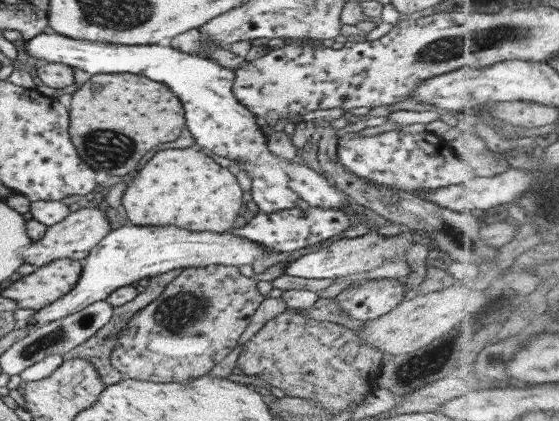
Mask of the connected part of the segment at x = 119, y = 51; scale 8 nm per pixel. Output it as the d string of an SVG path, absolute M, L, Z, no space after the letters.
M45 32L26 40L24 47L31 59L45 60L47 65L63 68L77 67L77 69L83 69L83 71L93 73L93 75L97 75L97 73L141 73L149 79L153 79L153 81L161 81L167 87L171 87L171 91L181 99L183 107L187 109L185 111L187 129L191 131L191 135L195 137L199 147L209 149L215 155L236 160L235 171L241 175L242 179L251 179L252 197L253 201L259 206L258 212L273 213L292 208L309 209L309 207L343 211L344 207L347 208L355 204L347 194L336 188L330 177L325 178L325 175L322 176L315 172L300 160L282 161L280 156L276 156L267 150L269 137L266 137L262 133L262 128L257 125L258 117L252 111L240 105L232 93L232 85L235 83L235 70L227 69L227 67L217 64L209 57L183 53L171 46L164 47L158 44L119 45L89 41L88 39L73 39L58 33Z

